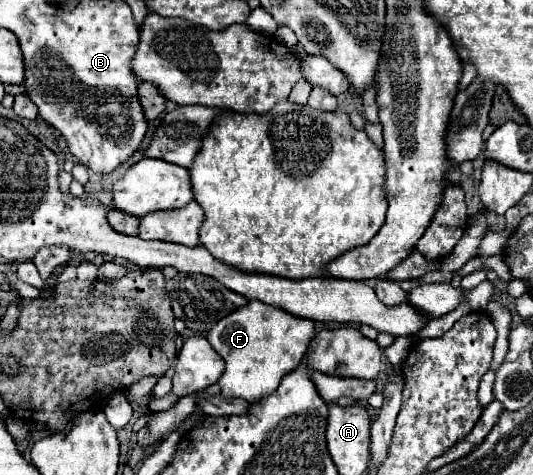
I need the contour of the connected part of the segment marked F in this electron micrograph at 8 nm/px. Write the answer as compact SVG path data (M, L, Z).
M249 300L247 306L231 312L207 332L209 344L225 360L225 370L217 382L221 386L221 396L249 396L251 404L269 396L279 386L281 378L299 366L313 336L313 320L295 318L281 308Z

